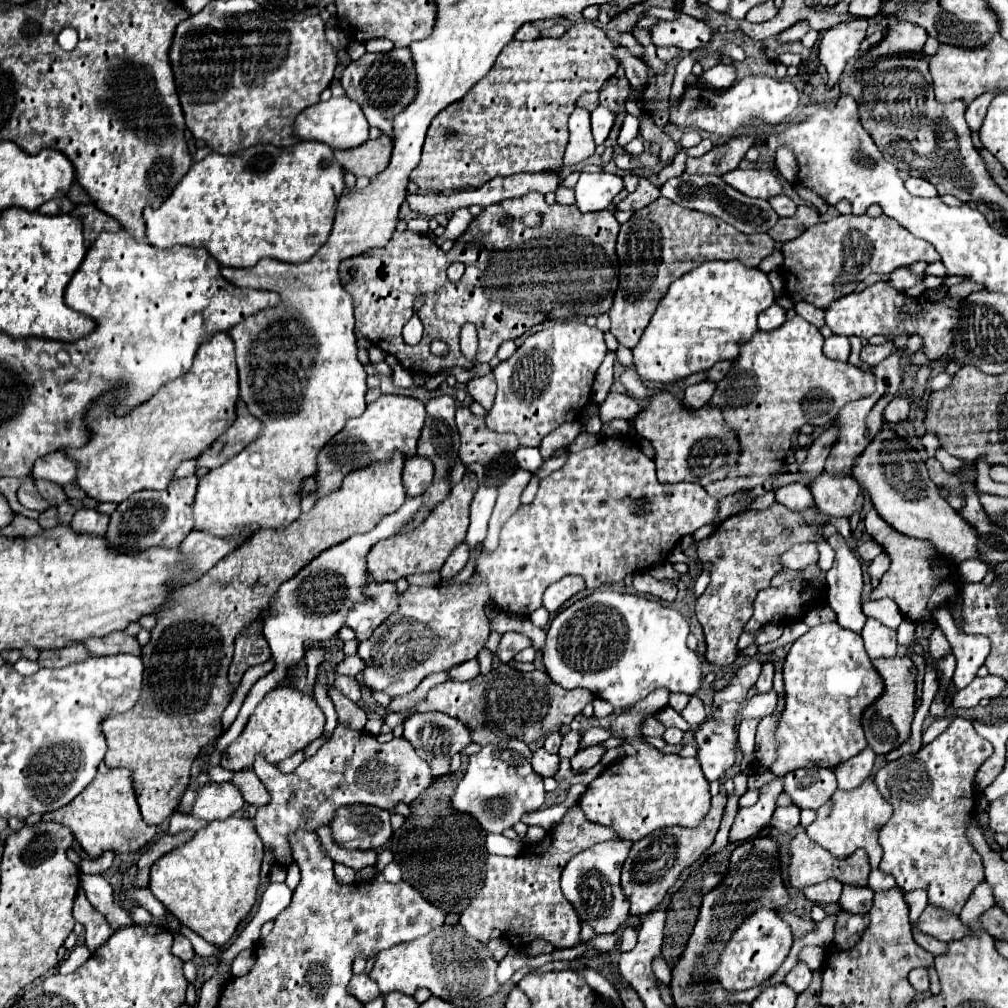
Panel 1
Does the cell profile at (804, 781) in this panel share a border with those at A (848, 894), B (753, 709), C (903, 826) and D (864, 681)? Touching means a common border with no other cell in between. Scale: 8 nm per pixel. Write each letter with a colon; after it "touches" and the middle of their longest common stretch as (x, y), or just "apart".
A: apart
B: apart
C: apart
D: touches (793, 769)

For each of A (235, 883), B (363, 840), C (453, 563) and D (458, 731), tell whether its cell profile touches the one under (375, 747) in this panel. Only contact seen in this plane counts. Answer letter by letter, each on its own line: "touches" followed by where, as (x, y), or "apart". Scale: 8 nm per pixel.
A: touches (259, 836)
B: touches (356, 803)
C: apart
D: touches (418, 754)

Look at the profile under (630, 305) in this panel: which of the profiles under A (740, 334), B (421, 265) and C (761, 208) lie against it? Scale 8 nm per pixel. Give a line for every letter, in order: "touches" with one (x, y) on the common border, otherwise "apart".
A: touches (682, 276)
B: touches (618, 270)
C: touches (712, 215)

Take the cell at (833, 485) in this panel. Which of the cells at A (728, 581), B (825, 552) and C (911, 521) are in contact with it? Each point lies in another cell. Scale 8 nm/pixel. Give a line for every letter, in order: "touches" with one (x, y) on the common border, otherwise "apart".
A: touches (820, 510)
B: apart
C: touches (857, 482)

